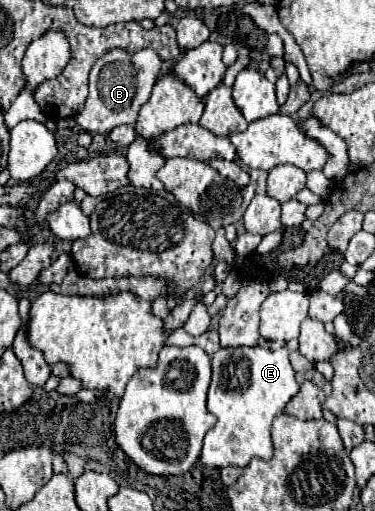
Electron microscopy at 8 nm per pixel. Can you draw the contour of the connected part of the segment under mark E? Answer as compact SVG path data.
M221 348L211 358L213 378L207 394L207 410L217 416L217 424L205 434L201 462L207 468L247 466L253 458L271 460L271 422L283 412L285 404L299 392L295 372L289 362L289 350Z

